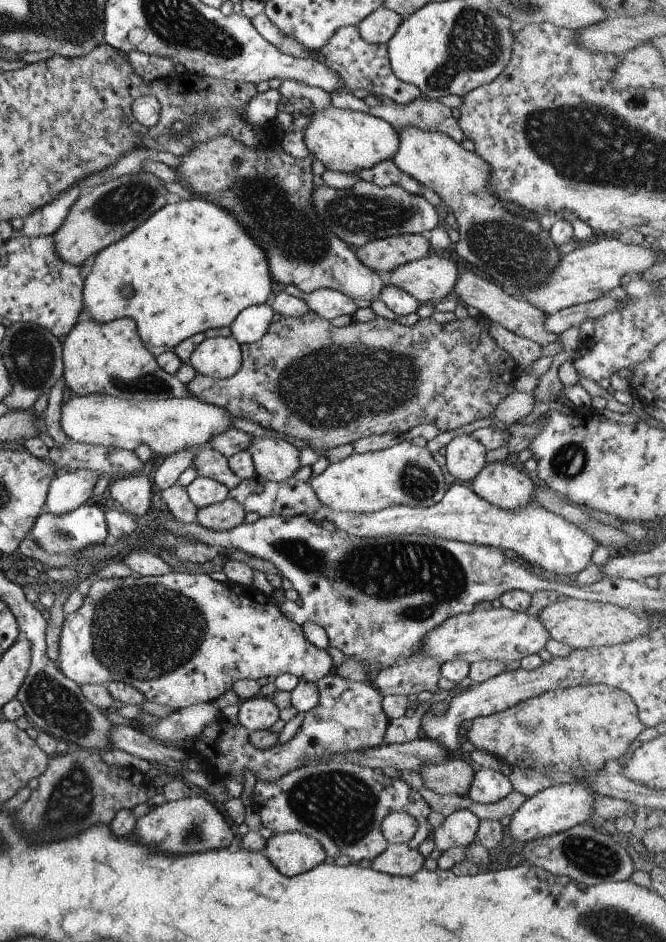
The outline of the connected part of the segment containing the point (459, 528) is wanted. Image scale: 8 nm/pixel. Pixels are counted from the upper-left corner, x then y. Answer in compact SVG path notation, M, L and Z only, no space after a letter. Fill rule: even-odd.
M451 484L446 487L443 498L430 507L406 507L401 505L390 506L376 513L348 513L347 511L332 511L322 506L315 513L305 514L308 519L320 523L324 518L331 521L337 529L357 535L358 537L379 538L389 535L427 535L450 541L461 541L482 547L493 547L501 550L513 550L525 564L533 564L543 568L545 572L560 574L560 577L569 580L580 570L590 564L591 552L599 545L589 534L579 529L575 524L563 519L559 514L549 512L536 502L505 510L488 504L471 490L469 484Z

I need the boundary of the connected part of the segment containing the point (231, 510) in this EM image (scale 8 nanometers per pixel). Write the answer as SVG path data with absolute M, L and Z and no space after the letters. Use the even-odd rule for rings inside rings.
M227 497L222 502L199 509L195 522L213 531L227 531L241 525L245 515L242 504Z

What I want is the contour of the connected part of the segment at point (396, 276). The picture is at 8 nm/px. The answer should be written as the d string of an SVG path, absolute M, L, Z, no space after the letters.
M433 251L422 259L405 263L391 271L390 285L403 289L417 302L437 302L453 292L458 271L446 255Z

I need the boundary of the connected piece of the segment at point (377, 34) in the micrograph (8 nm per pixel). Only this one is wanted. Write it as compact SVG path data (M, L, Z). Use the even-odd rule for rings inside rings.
M377 7L357 25L359 36L369 44L387 43L403 16L387 7Z

